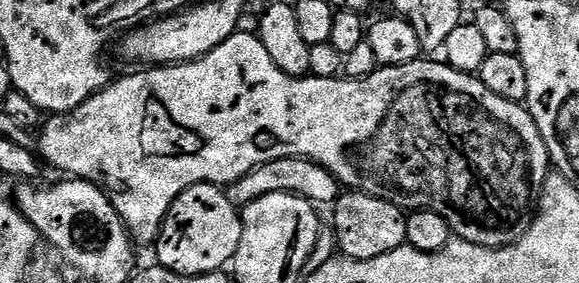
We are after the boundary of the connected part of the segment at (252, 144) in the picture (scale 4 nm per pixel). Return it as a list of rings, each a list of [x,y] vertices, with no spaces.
[[[244,31],[234,33],[222,45],[215,47],[215,51],[203,55],[197,61],[182,61],[160,67],[149,67],[141,71],[145,73],[133,73],[130,77],[119,78],[118,81],[116,78],[105,89],[100,89],[95,95],[91,95],[91,99],[87,99],[73,112],[50,116],[40,130],[40,133],[42,132],[41,149],[39,148],[40,160],[46,166],[54,165],[61,175],[81,178],[97,185],[114,205],[115,211],[122,217],[122,221],[129,231],[129,236],[138,246],[152,246],[156,242],[161,233],[161,224],[165,221],[171,203],[175,203],[177,196],[190,189],[191,186],[208,183],[228,187],[234,185],[238,179],[247,175],[255,167],[259,167],[263,163],[271,163],[275,159],[287,159],[288,157],[305,157],[307,160],[321,165],[327,171],[331,171],[338,186],[344,187],[346,190],[381,197],[406,211],[426,209],[443,215],[443,219],[447,219],[449,224],[450,234],[467,243],[475,243],[488,249],[501,249],[504,245],[515,244],[529,229],[529,224],[533,222],[534,218],[535,198],[550,175],[551,162],[547,147],[543,143],[543,135],[539,135],[539,127],[524,104],[511,99],[503,99],[500,95],[495,95],[495,91],[487,91],[487,87],[483,87],[480,76],[461,73],[440,60],[438,60],[439,62],[433,61],[437,59],[418,59],[406,65],[386,65],[374,69],[367,77],[356,79],[342,79],[340,76],[314,77],[312,75],[292,77],[279,71],[279,67],[275,67],[271,55],[267,55],[267,47],[263,47],[260,37],[252,32],[249,33],[244,33]]]

